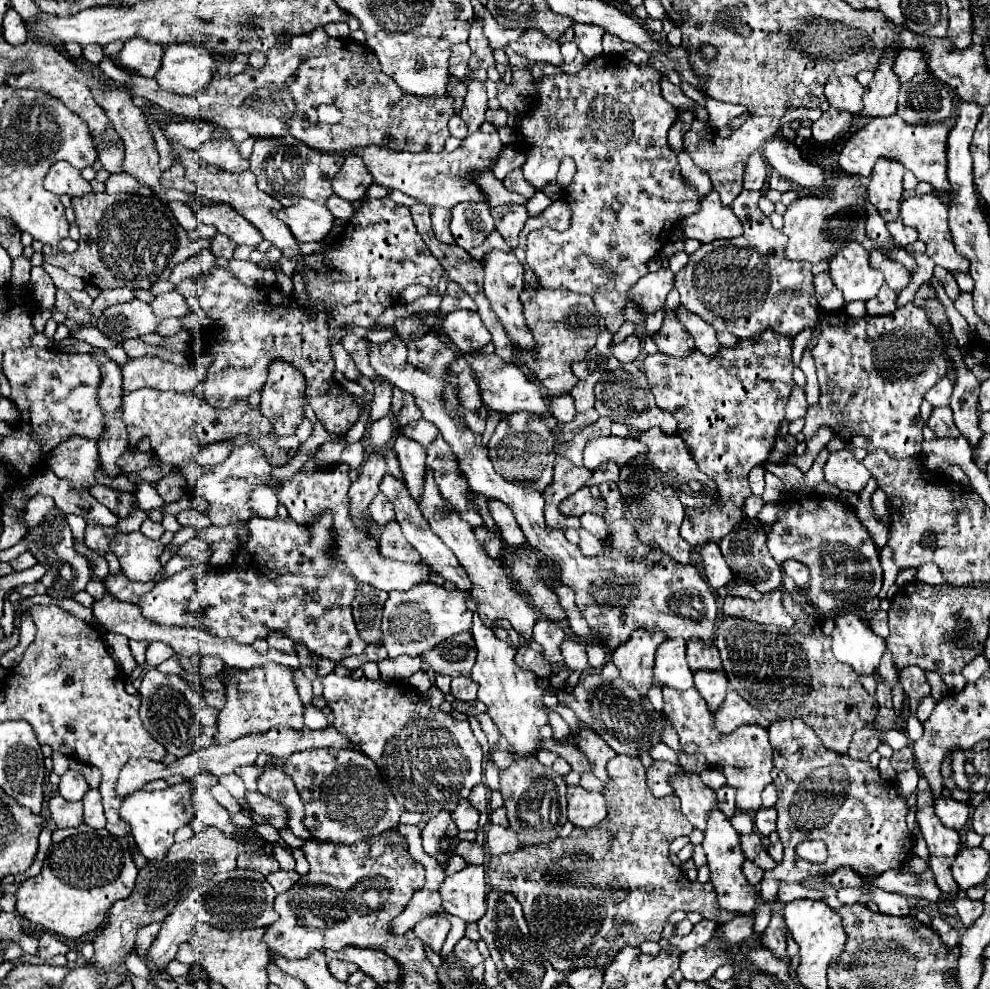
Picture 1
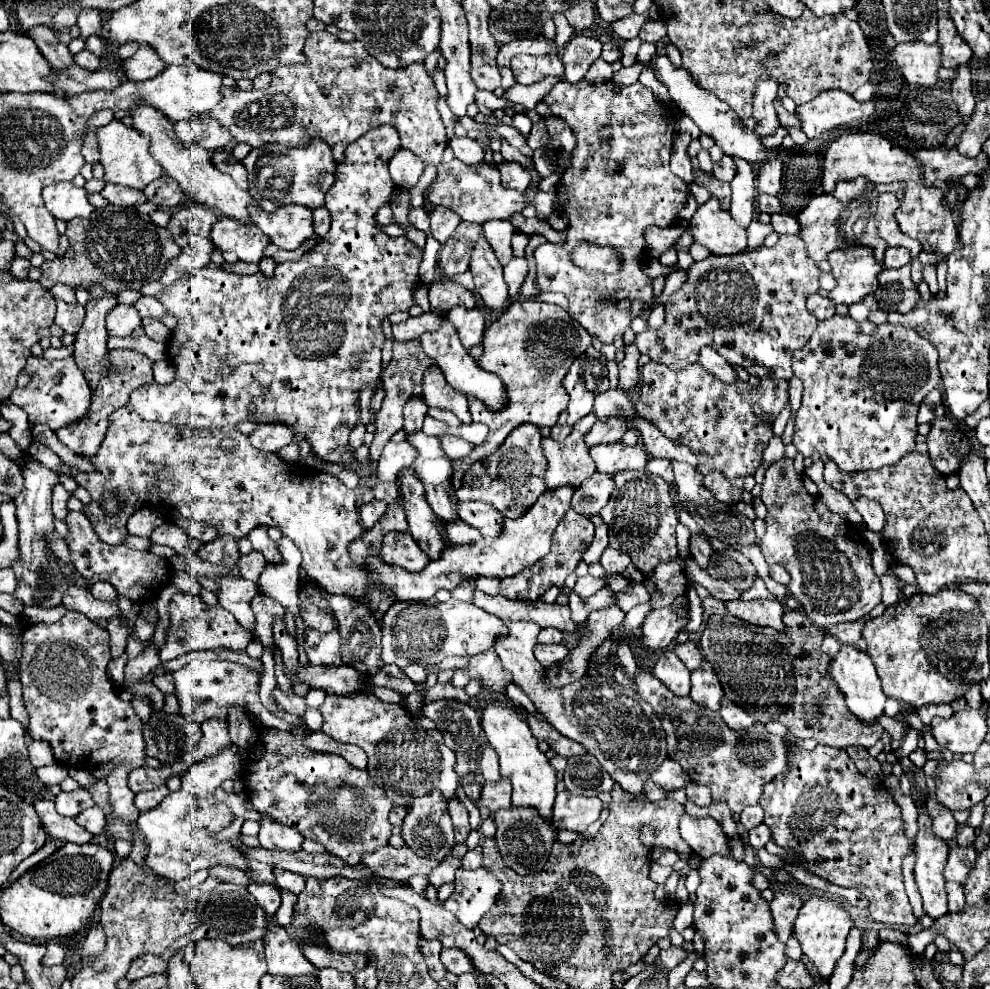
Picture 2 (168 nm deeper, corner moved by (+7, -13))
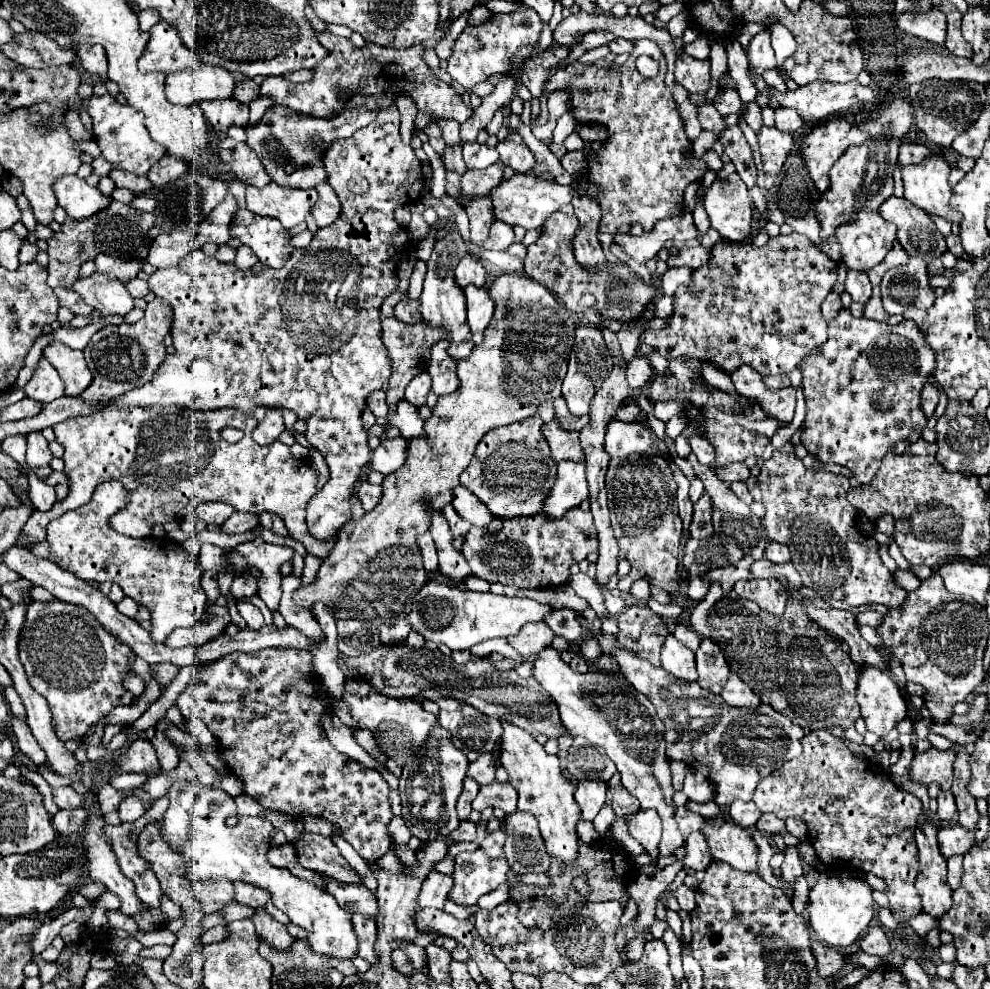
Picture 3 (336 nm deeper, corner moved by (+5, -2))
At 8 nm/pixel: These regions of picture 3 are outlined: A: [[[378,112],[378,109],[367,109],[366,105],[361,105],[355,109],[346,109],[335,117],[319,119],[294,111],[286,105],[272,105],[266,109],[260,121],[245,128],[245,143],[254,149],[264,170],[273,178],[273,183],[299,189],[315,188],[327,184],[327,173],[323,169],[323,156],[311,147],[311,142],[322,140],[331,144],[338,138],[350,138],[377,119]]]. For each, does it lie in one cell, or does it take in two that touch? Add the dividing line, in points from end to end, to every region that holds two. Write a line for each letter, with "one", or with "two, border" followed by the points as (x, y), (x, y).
A: one

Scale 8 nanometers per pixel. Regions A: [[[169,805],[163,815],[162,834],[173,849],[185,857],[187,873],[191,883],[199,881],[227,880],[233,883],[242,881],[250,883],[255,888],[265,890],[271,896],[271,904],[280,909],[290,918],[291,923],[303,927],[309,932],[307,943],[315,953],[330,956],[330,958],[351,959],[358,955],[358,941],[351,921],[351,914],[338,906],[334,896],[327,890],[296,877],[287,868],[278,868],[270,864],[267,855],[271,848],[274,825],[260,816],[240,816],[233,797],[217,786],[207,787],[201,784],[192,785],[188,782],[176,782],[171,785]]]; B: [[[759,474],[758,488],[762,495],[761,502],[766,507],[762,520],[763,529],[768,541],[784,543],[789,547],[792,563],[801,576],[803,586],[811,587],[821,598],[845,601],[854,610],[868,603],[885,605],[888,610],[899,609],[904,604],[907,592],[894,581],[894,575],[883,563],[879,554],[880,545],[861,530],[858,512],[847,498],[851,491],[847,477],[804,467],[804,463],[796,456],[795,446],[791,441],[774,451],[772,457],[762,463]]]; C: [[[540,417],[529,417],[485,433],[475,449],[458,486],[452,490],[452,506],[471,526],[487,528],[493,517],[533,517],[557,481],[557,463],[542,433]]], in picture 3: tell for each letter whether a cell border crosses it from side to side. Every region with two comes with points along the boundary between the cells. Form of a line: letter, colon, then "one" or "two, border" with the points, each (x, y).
A: one
B: one
C: two, border (459, 484), (465, 486), (493, 516)

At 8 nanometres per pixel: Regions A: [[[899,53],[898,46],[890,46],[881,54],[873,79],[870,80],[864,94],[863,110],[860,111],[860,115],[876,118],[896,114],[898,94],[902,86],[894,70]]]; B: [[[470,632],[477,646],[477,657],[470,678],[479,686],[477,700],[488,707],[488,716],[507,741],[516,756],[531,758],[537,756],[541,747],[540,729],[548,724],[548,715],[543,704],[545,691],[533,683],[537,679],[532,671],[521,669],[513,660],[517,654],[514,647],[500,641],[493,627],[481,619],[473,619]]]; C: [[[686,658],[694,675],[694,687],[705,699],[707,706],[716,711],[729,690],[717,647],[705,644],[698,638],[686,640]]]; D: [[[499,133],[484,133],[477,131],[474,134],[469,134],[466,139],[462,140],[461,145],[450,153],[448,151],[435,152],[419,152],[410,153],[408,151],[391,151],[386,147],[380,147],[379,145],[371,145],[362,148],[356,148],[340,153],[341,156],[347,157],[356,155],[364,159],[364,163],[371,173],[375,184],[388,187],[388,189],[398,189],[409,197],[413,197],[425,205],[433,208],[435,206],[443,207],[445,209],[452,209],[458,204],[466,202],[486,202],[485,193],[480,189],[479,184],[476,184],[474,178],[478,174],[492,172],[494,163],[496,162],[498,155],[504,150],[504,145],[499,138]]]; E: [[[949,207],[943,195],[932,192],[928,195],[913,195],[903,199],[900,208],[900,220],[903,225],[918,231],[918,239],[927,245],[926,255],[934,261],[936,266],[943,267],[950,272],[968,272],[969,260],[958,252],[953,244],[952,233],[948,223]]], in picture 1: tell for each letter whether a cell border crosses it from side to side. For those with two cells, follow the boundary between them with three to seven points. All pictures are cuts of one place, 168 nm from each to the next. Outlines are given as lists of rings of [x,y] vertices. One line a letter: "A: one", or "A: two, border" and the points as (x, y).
A: one
B: one
C: two, border (720, 669), (697, 669), (693, 672)
D: one
E: one

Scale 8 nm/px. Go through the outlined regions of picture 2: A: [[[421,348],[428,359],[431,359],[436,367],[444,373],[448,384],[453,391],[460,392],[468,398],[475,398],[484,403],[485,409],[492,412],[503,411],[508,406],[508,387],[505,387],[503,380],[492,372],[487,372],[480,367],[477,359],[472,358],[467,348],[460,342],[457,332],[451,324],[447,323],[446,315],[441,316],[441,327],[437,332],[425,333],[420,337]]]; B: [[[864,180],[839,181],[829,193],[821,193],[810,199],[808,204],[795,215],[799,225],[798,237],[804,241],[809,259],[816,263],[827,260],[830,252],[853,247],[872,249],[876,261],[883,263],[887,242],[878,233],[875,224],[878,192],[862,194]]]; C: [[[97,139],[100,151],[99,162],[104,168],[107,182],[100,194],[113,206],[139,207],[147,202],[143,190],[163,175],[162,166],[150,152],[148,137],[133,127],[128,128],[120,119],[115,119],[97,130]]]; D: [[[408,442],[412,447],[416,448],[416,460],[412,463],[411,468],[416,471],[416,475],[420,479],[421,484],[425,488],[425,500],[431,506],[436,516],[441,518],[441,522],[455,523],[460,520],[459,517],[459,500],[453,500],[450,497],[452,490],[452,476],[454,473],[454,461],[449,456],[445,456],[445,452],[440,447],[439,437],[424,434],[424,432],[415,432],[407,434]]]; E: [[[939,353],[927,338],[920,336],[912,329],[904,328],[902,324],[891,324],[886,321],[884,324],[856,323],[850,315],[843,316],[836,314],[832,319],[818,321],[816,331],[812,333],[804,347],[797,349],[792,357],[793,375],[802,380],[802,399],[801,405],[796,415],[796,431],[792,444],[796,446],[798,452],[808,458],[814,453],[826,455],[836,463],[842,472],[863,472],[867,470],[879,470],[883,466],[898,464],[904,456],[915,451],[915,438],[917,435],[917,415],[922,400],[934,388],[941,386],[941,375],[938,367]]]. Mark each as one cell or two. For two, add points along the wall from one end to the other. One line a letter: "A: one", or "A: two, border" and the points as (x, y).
A: one
B: one
C: two, border (107, 183), (109, 181), (119, 183), (142, 191)
D: one
E: one

